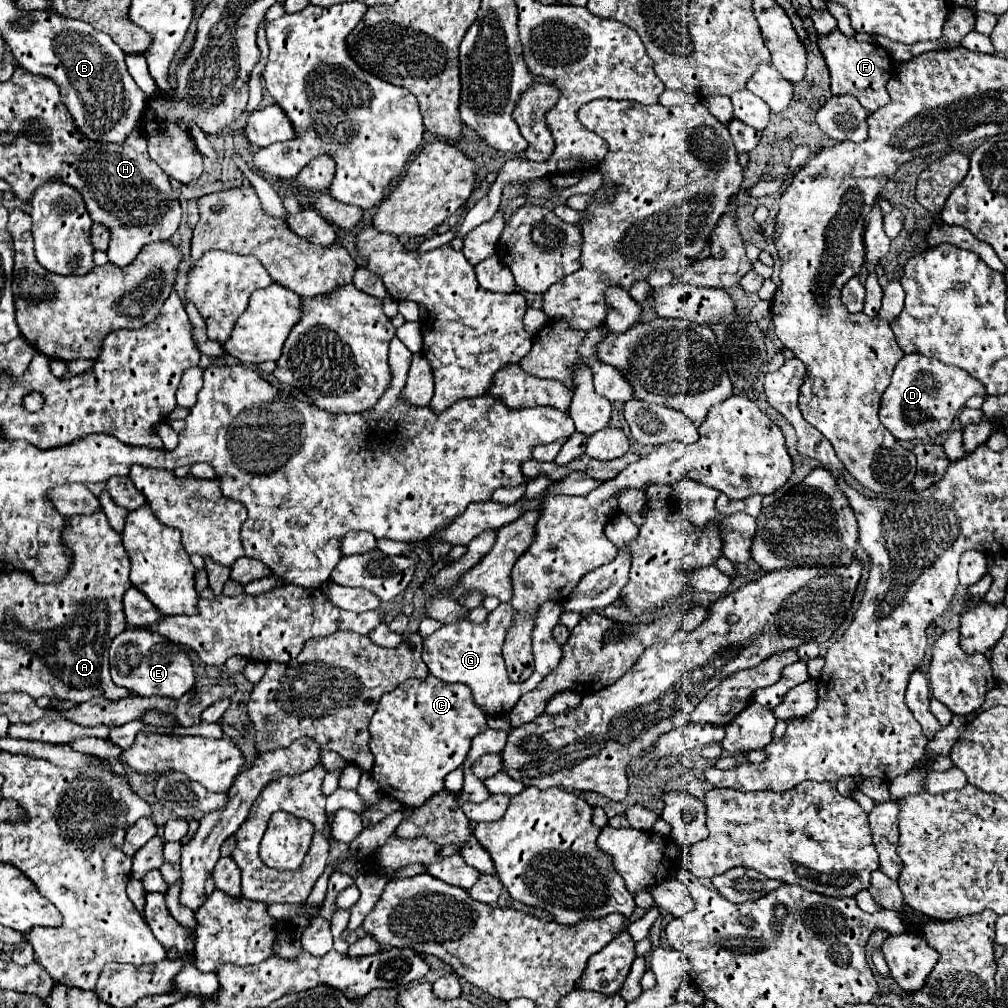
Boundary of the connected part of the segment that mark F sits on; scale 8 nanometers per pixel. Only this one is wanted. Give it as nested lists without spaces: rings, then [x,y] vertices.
[[[839,30],[817,36],[817,48],[823,54],[825,64],[829,68],[833,96],[843,96],[843,94],[855,96],[863,104],[863,108],[867,108],[869,114],[891,102],[885,84],[893,74],[893,60],[887,50],[883,50],[873,42],[859,42],[853,36],[841,34]]]

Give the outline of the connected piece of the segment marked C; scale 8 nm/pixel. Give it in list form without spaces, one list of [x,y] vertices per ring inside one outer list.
[[[431,674],[427,676],[427,680],[405,680],[403,684],[399,684],[399,688],[387,692],[381,698],[379,708],[371,718],[369,746],[375,756],[375,766],[371,768],[371,774],[381,784],[385,796],[399,800],[405,808],[421,806],[425,800],[429,800],[443,788],[445,776],[465,762],[467,752],[471,748],[471,740],[479,732],[483,732],[483,728],[487,728],[487,716],[473,702],[471,690],[465,684],[449,684]]]

